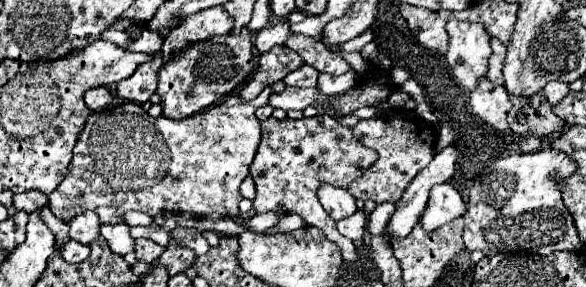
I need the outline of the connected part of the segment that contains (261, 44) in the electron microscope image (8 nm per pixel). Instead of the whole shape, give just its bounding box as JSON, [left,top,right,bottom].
[255,20,291,54]

